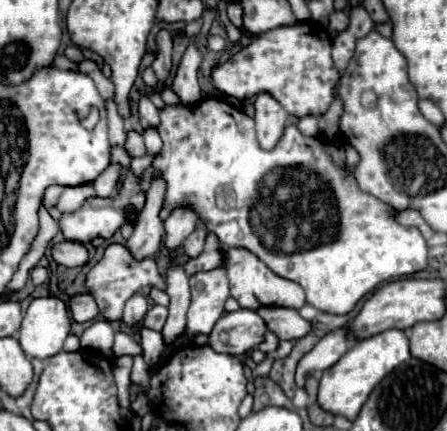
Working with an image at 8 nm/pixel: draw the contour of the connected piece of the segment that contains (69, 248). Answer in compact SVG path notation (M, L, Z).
M64 240L60 244L54 244L52 256L58 264L74 268L74 266L84 266L88 262L88 248L80 242Z

